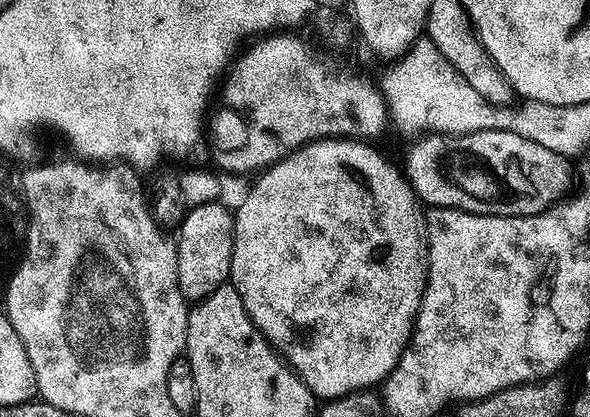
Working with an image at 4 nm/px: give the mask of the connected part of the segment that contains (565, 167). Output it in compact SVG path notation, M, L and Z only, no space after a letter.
M494 129L467 134L428 134L413 144L416 145L408 152L406 175L417 197L428 206L457 208L487 216L533 216L561 203L569 195L568 187L572 184L569 157L516 133Z

